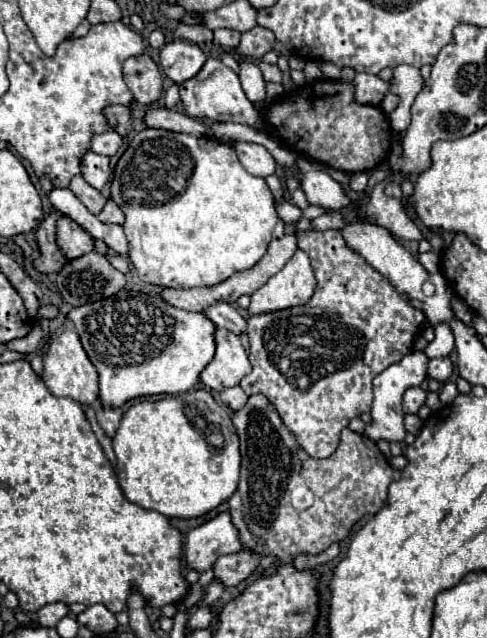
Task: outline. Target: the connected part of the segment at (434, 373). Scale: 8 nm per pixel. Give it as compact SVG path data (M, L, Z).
M437 357L437 359L429 361L429 377L431 379L445 383L449 379L451 371L453 371L453 365L451 365L449 357Z

